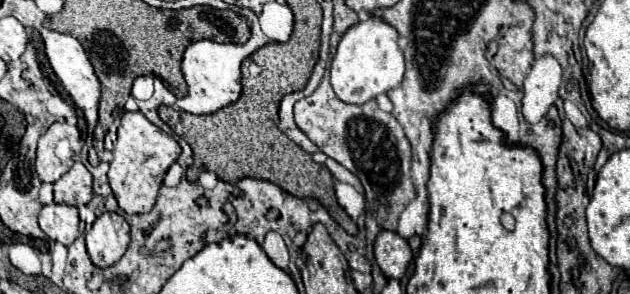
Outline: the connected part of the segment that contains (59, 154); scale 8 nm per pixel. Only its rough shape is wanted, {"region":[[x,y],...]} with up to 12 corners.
{"region":[[60,121],[38,141],[36,173],[58,181],[74,163],[78,129]]}

